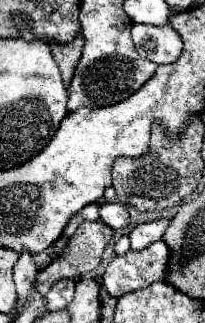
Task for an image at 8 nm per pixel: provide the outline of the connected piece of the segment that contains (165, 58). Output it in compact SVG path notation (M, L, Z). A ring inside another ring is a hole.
M132 25L132 41L142 59L152 63L172 63L182 53L182 39L172 25Z

